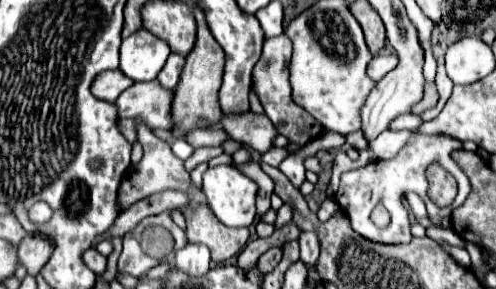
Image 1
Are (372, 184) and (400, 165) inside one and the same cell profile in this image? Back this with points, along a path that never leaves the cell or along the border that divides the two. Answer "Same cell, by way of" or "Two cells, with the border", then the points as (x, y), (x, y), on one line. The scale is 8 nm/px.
Same cell, by way of (388, 180)

